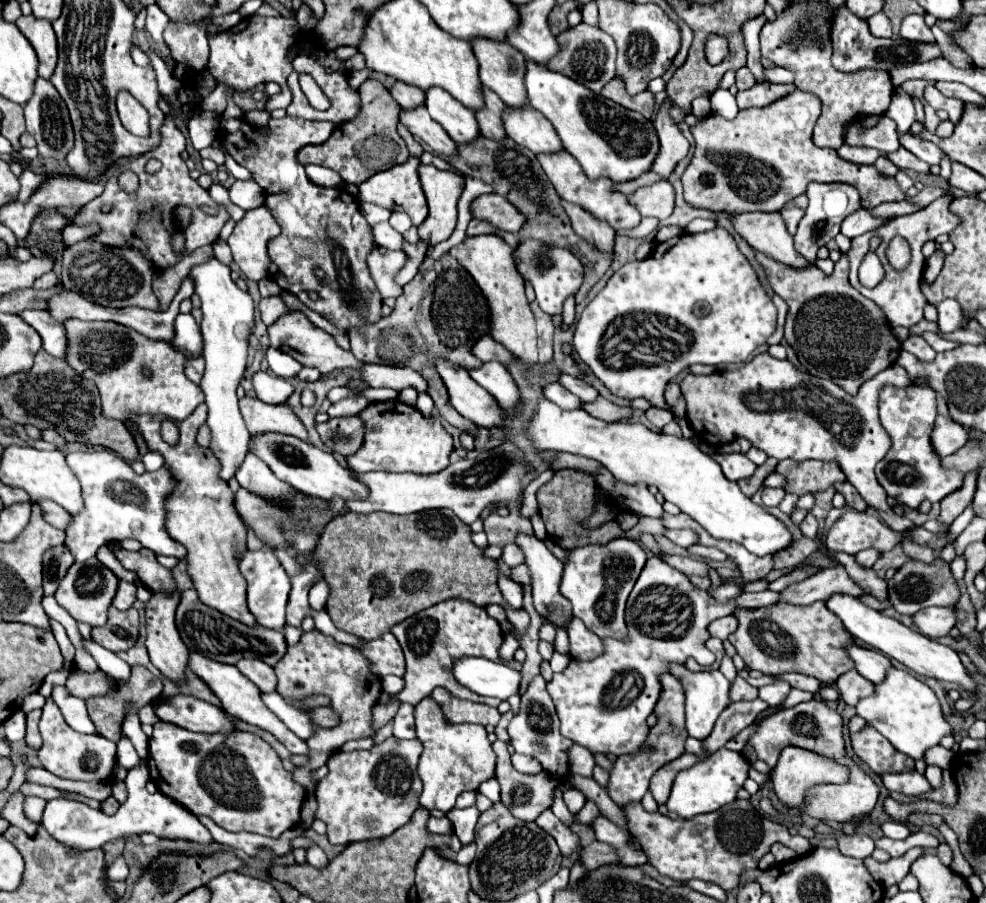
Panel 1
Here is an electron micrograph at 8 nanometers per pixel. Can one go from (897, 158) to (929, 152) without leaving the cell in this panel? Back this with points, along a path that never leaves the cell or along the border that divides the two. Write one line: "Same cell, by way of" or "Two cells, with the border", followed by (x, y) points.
Two cells, with the border (901, 147), (906, 148), (906, 150), (912, 152), (914, 156), (917, 156), (918, 158), (920, 158), (920, 160), (923, 160), (925, 163), (931, 165)

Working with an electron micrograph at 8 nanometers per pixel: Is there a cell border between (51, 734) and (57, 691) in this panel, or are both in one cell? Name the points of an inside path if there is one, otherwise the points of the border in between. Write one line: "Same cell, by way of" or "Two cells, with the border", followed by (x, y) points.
Two cells, with the border (51, 695), (69, 727), (82, 734), (96, 733)

